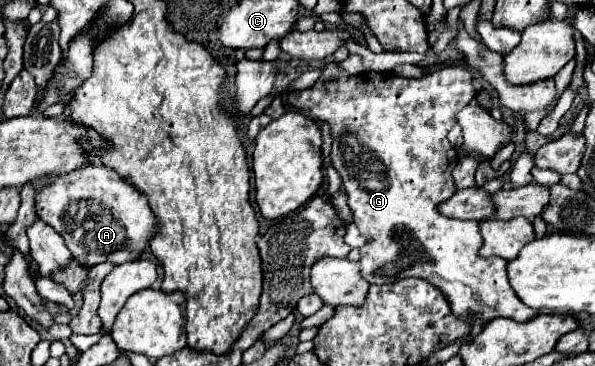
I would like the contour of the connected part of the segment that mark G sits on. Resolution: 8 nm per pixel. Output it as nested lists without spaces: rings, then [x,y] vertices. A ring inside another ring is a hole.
[[[454,65],[454,67],[442,67],[442,69],[436,69],[436,71],[428,71],[420,79],[404,79],[404,77],[396,77],[396,75],[390,75],[390,73],[362,73],[362,75],[340,73],[332,81],[318,79],[312,87],[308,87],[304,91],[292,91],[292,93],[288,93],[288,103],[292,107],[298,107],[298,109],[308,109],[314,119],[328,121],[332,125],[332,139],[334,139],[332,141],[332,147],[334,147],[332,149],[332,165],[334,165],[334,169],[342,177],[344,191],[348,195],[348,205],[354,211],[354,223],[360,229],[360,233],[366,235],[366,239],[368,239],[366,245],[360,247],[360,261],[358,263],[360,263],[362,277],[368,283],[374,283],[374,285],[392,283],[392,281],[398,281],[402,277],[418,277],[418,279],[428,281],[430,285],[434,285],[436,289],[440,289],[446,295],[446,299],[448,299],[448,303],[452,307],[452,313],[458,319],[470,321],[470,333],[468,333],[468,337],[476,337],[476,335],[480,335],[480,331],[484,329],[484,325],[488,321],[496,319],[496,317],[510,317],[510,319],[516,319],[516,321],[530,321],[530,319],[538,317],[540,313],[534,311],[534,309],[530,309],[530,307],[526,307],[526,303],[522,303],[518,299],[518,295],[514,293],[514,289],[510,287],[508,273],[506,273],[506,265],[508,265],[506,259],[500,259],[500,257],[484,259],[484,257],[478,255],[478,251],[482,247],[482,235],[480,235],[478,221],[456,221],[456,219],[448,219],[448,217],[440,215],[438,209],[436,209],[442,199],[448,199],[456,191],[456,185],[454,185],[454,179],[452,179],[452,169],[458,163],[458,155],[456,155],[456,149],[448,141],[448,131],[458,123],[456,121],[456,113],[460,109],[464,109],[474,99],[474,93],[476,91],[474,91],[470,79],[472,79],[472,75],[464,67],[458,67],[458,65]]]

